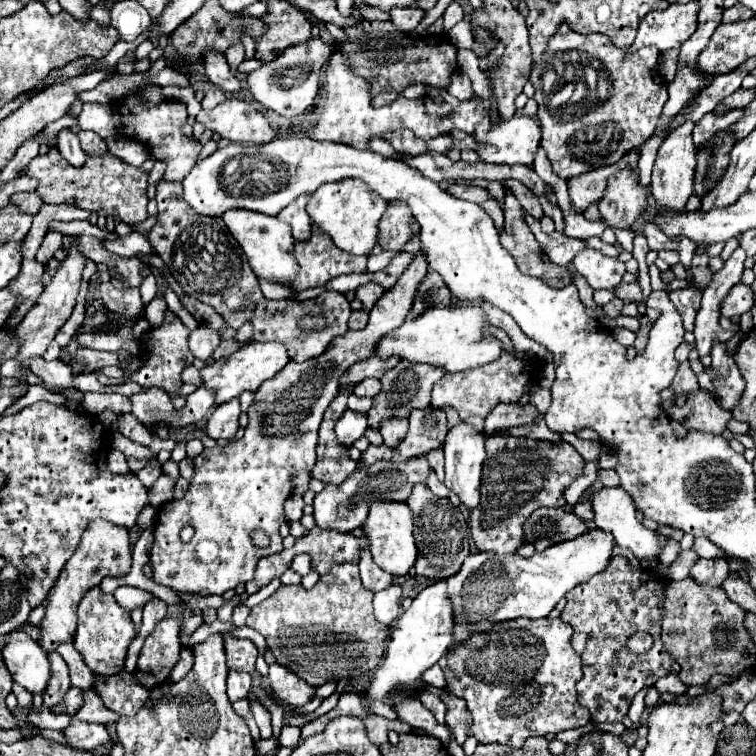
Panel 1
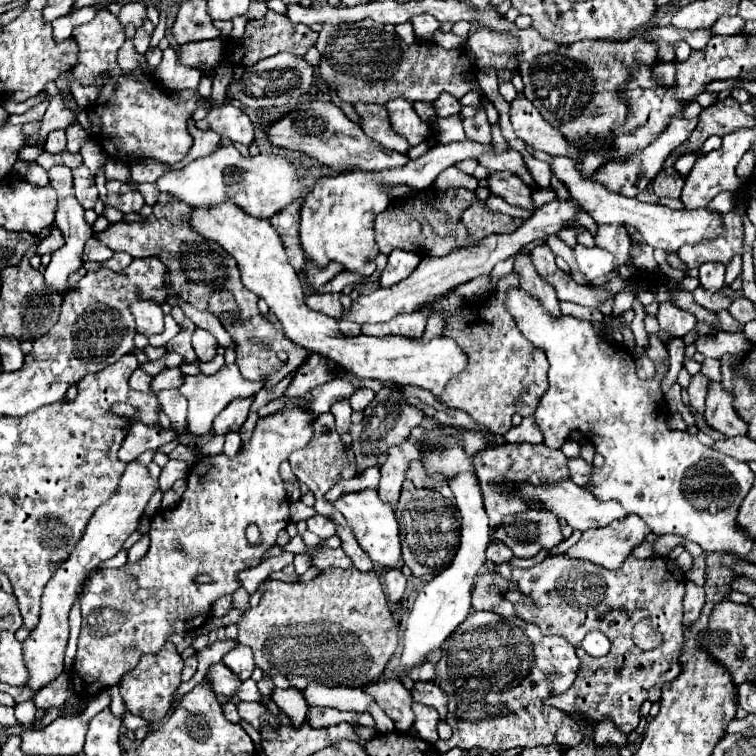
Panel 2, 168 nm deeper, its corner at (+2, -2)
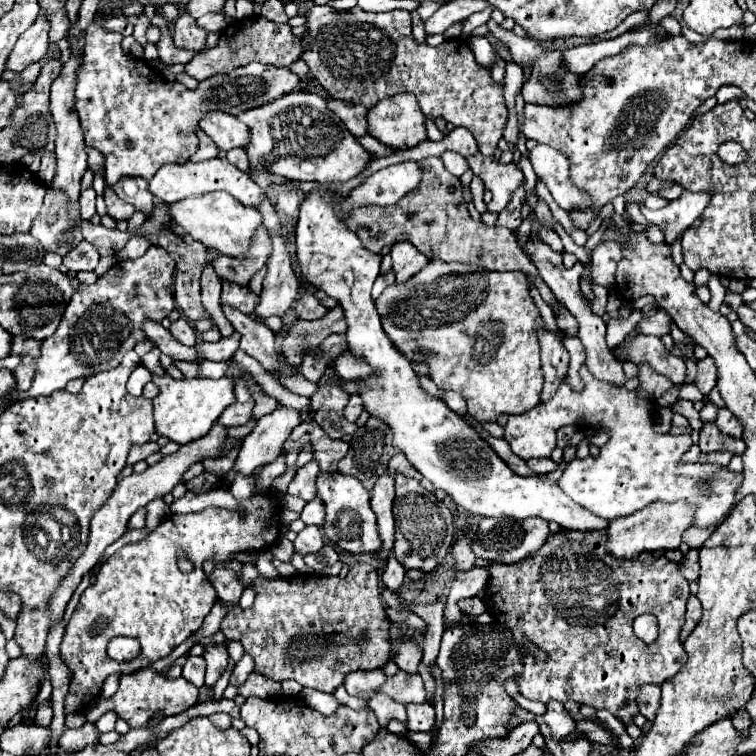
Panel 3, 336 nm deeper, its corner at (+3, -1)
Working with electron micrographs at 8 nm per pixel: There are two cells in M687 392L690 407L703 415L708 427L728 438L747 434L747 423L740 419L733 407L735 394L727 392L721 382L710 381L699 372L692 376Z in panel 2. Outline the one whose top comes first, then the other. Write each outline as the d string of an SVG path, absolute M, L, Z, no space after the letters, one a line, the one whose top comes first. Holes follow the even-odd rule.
M701 372L692 376L687 392L689 393L689 405L699 414L704 415L706 406L706 396L710 379Z
M710 381L706 396L704 420L708 427L725 434L728 438L747 434L747 423L740 419L733 407L735 394L727 392L721 382Z

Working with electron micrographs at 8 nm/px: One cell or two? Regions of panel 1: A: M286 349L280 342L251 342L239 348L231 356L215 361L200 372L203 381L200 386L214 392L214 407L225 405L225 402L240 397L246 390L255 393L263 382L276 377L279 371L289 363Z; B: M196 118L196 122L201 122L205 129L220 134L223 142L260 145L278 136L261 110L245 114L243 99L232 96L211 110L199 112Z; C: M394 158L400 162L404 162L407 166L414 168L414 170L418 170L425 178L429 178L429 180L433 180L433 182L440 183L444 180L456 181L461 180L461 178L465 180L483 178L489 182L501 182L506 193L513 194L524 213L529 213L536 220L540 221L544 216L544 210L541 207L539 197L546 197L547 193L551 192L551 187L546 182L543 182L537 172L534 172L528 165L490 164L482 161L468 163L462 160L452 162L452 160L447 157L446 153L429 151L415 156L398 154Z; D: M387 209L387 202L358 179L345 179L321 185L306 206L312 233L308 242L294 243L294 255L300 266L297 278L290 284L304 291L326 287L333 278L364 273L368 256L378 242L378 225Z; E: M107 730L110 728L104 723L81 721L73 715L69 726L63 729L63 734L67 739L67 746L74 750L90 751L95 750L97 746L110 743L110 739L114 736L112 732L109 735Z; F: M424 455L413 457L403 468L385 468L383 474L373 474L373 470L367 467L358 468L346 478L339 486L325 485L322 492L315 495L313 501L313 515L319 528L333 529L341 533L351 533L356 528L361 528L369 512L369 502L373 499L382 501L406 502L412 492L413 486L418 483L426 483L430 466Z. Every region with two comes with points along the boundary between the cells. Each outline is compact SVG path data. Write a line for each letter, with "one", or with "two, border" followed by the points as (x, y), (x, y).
A: one
B: one
C: two, border (501, 182), (508, 178), (521, 181), (538, 197)
D: two, border (312, 225), (316, 225), (338, 248), (358, 256), (367, 257)
E: one
F: one

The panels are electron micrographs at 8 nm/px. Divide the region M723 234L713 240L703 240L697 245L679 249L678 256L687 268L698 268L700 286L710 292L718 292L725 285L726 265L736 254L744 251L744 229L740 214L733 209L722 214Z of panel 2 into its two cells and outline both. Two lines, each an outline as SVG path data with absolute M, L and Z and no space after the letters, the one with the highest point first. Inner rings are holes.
M733 209L722 214L724 222L723 234L713 240L703 240L697 245L686 245L679 249L678 256L687 264L687 268L699 268L707 262L728 265L731 258L744 251L744 229L740 214Z
M716 262L701 264L698 268L700 286L710 292L718 292L725 285L726 265Z

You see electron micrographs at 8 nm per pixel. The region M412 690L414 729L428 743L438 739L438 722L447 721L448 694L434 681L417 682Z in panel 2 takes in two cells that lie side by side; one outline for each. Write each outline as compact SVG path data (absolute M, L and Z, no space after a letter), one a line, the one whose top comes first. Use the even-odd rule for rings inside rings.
M434 681L417 682L412 690L412 701L435 708L440 721L447 721L448 694Z
M412 701L412 712L415 713L413 728L419 733L419 737L428 743L435 743L438 739L438 722L440 721L435 708Z

